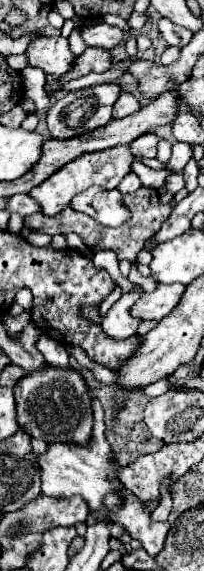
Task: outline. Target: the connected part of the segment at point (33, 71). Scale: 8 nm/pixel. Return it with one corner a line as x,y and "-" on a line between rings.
27,65
23,71
21,71
21,77
23,77
23,87
25,87
25,97
31,97
37,105
37,111
45,111
51,101
49,101
49,95
45,91
45,83
47,83
47,75
37,69
37,67
31,67

